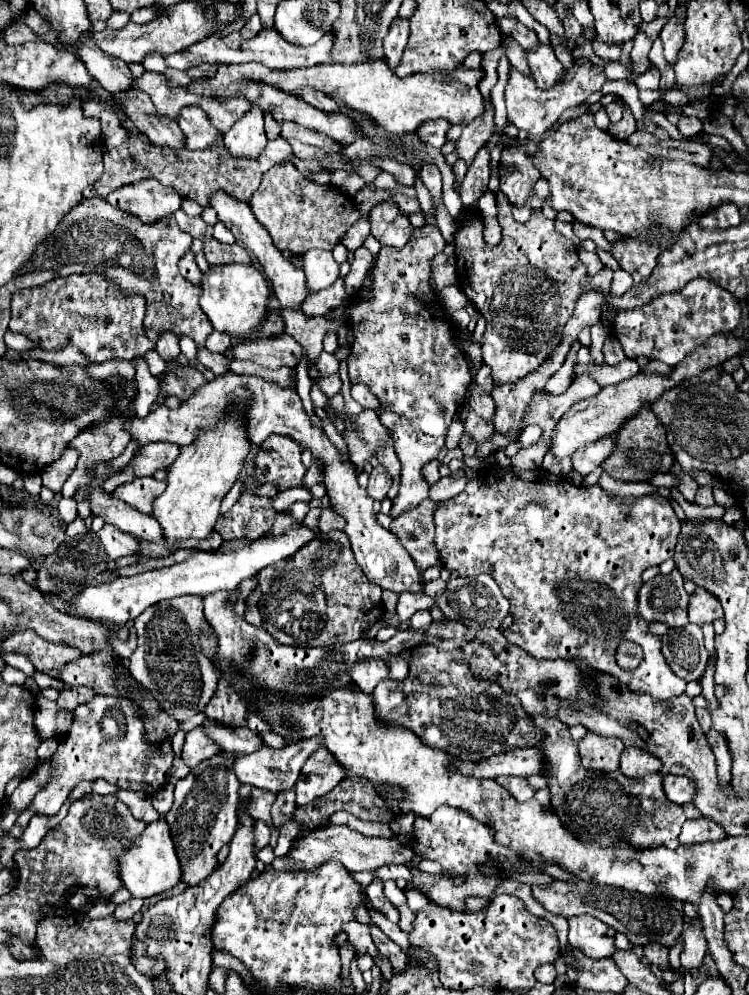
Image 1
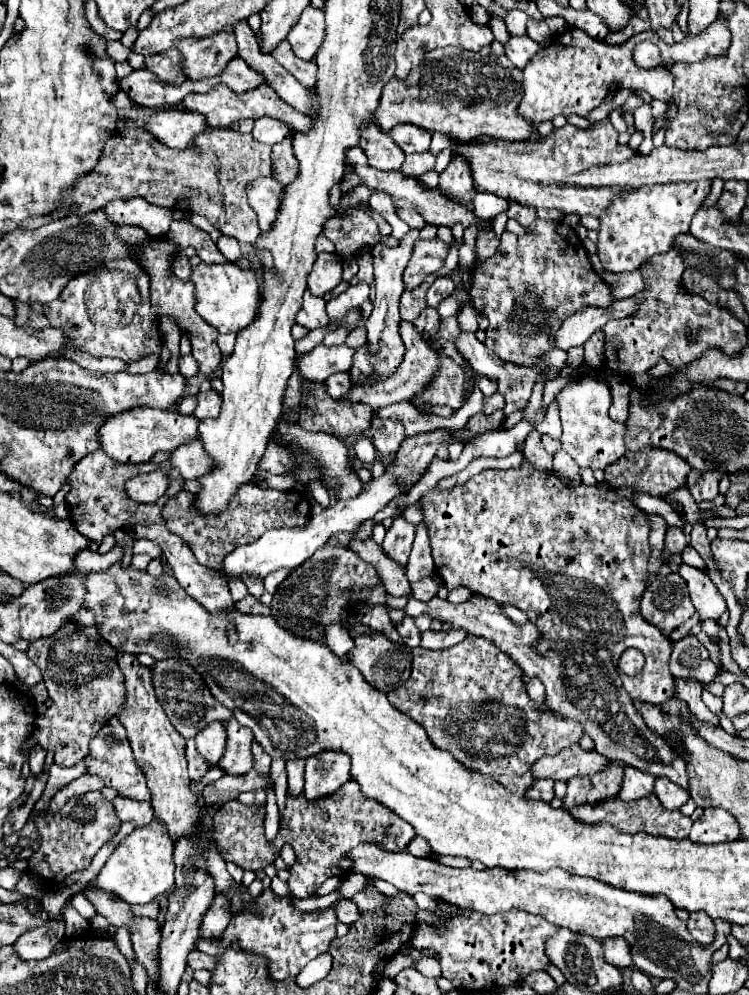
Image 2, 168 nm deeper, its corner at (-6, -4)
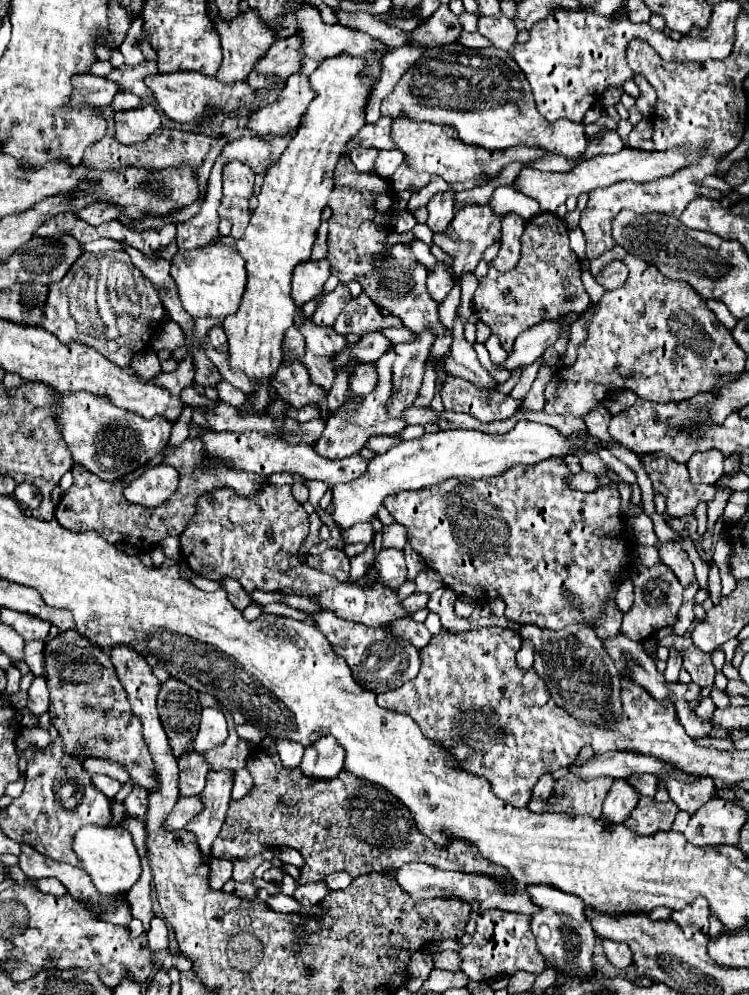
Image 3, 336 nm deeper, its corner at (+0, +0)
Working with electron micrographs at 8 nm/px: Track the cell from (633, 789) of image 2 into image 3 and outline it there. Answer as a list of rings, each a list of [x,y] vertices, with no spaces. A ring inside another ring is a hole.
[[[617,778],[603,802],[603,820],[611,824],[623,822],[631,814],[633,806],[637,806],[637,802],[639,802],[639,792],[633,790],[633,786],[627,780]]]

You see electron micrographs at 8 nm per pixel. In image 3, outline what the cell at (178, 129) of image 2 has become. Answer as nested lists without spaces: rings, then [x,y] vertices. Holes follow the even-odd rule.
[[[155,106],[115,112],[115,136],[121,144],[137,144],[149,140],[161,128],[161,112]]]

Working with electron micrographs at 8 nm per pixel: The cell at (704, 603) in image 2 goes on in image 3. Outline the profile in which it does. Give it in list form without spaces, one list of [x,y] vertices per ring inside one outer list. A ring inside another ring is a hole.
[[[679,540],[663,542],[659,546],[659,554],[661,554],[661,562],[675,572],[675,576],[681,582],[681,586],[683,588],[689,588],[691,582],[695,580],[695,570],[693,570],[691,560],[687,558],[687,554],[681,550]]]

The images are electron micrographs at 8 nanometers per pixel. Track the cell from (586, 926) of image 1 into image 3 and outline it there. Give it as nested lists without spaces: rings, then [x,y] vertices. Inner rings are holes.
[[[601,940],[603,944],[603,950],[605,950],[605,956],[607,960],[617,966],[617,968],[627,968],[629,964],[633,964],[633,958],[631,958],[631,950],[629,946],[625,946],[623,942],[615,942],[615,940]]]

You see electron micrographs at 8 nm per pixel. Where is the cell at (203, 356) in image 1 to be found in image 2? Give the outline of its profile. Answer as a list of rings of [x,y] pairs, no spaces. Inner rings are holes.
[[[192,354],[181,356],[178,362],[179,372],[186,379],[195,376],[199,372],[199,367]]]

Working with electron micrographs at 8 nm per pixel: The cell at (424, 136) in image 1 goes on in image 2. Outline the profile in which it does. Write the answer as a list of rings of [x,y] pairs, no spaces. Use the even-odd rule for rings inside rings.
[[[399,124],[395,126],[395,130],[387,132],[393,142],[405,152],[405,154],[417,154],[417,152],[427,152],[429,144],[431,144],[431,132],[417,128],[417,126],[407,126],[407,124]]]

